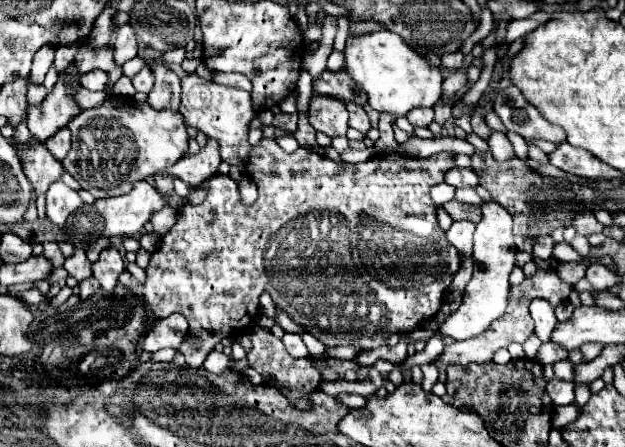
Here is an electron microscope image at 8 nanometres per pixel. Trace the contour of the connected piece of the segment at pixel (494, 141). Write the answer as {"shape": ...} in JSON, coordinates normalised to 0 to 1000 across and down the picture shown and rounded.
{"shape":[[[786,293],[779,320],[782,320],[786,347],[792,351],[792,360],[811,360],[811,356],[821,356],[821,351],[824,351],[821,324],[818,324],[818,315],[811,311],[811,302],[795,298],[795,293]]]}

